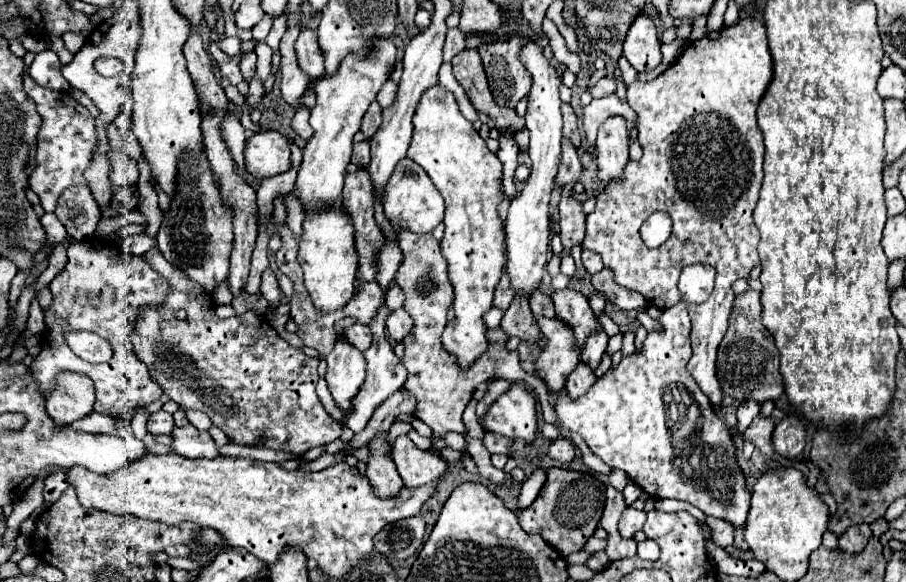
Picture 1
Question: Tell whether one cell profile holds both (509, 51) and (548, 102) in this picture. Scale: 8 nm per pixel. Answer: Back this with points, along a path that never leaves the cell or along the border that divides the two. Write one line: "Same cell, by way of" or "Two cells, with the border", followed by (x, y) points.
Two cells, with the border (527, 97), (531, 91), (532, 78), (523, 66), (523, 63), (520, 63), (519, 52), (523, 44), (528, 42), (528, 38)

